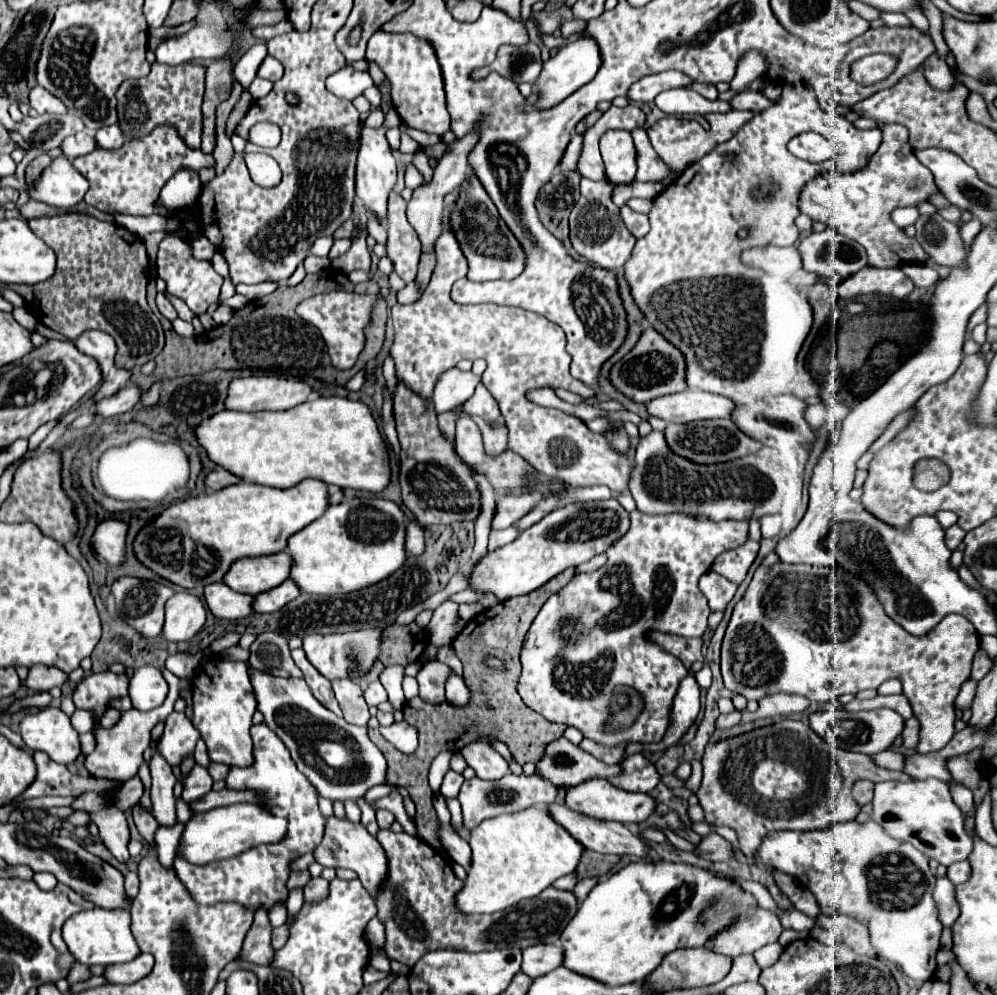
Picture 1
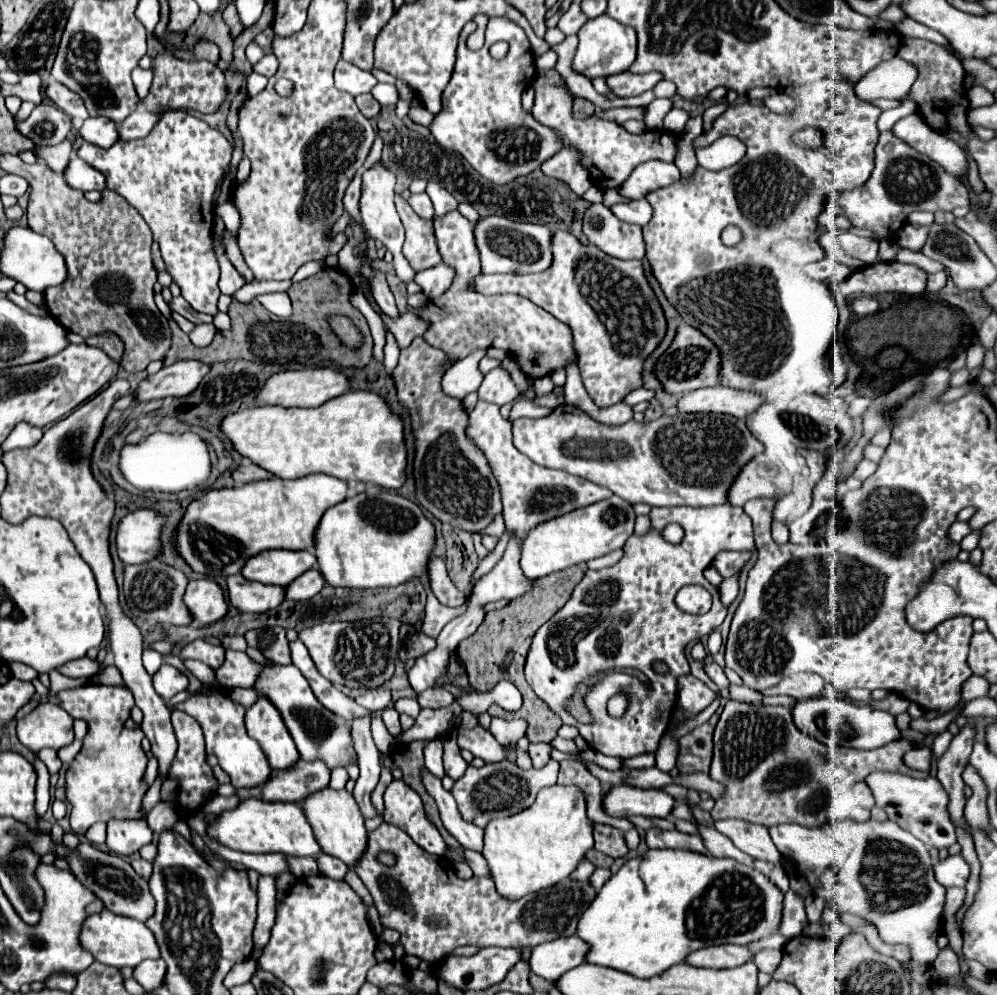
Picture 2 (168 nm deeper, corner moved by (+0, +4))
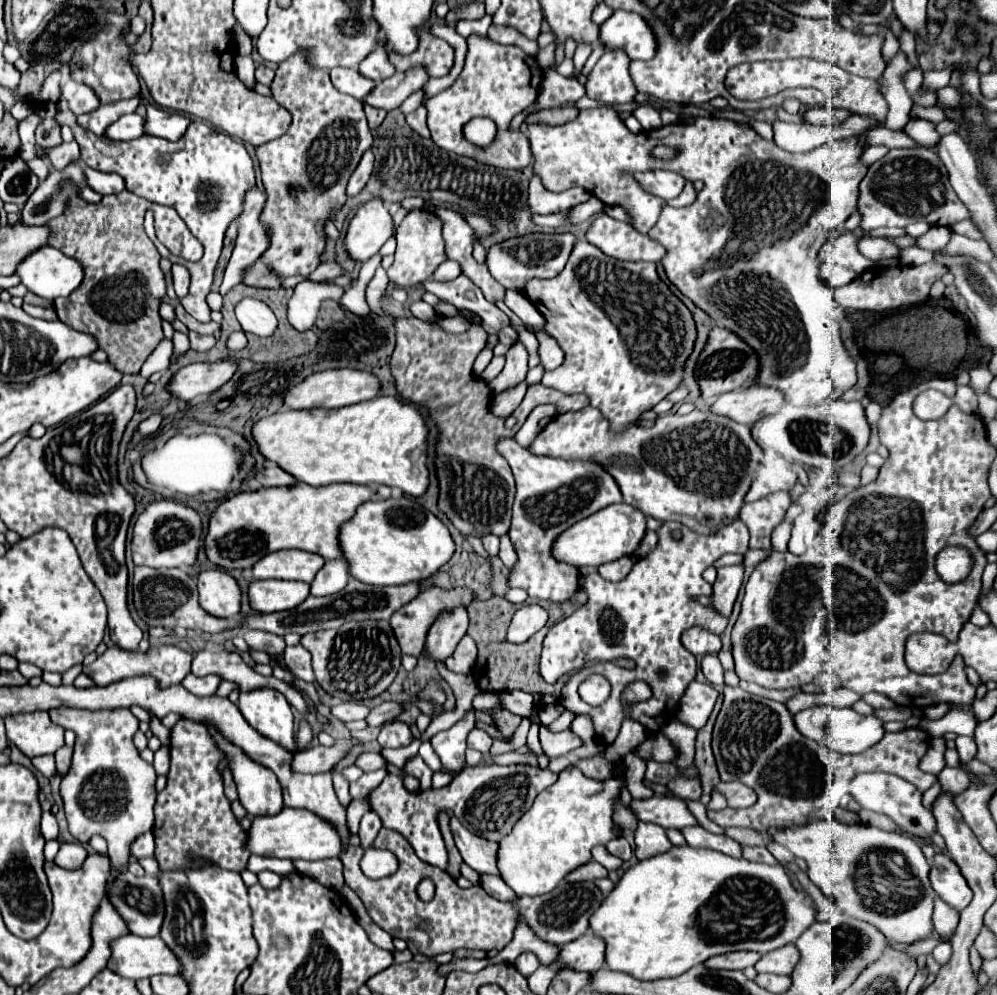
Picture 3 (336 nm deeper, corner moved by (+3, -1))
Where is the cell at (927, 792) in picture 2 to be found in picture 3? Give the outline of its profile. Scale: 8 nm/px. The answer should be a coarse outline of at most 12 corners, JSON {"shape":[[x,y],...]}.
{"shape":[[859,773],[855,801],[929,841],[937,833],[923,793],[891,773]]}

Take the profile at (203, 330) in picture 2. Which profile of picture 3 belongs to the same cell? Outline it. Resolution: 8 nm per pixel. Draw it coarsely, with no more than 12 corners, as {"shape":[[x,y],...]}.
{"shape":[[189,333],[191,349],[209,351],[215,345],[211,335]]}

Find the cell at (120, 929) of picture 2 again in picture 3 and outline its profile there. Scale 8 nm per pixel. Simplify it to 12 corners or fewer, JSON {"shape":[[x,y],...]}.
{"shape":[[159,937],[111,941],[107,967],[127,979],[179,975]]}

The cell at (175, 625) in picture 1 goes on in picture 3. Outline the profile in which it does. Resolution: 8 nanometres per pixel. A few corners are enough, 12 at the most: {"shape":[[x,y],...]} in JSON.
{"shape":[[203,571],[199,605],[233,619],[241,609],[237,581],[225,571]]}

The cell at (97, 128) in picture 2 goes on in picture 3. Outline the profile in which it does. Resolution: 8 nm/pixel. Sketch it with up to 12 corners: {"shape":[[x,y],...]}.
{"shape":[[139,113],[123,115],[105,133],[113,143],[143,135]]}

